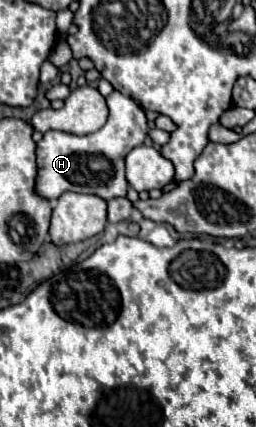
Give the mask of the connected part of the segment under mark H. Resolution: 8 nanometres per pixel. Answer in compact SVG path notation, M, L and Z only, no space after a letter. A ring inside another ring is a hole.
M113 91L107 95L109 119L107 123L89 135L73 135L61 131L47 131L37 143L37 195L53 201L65 191L91 193L105 201L113 197L125 197L129 183L125 179L125 155L147 139L145 111L127 95Z

